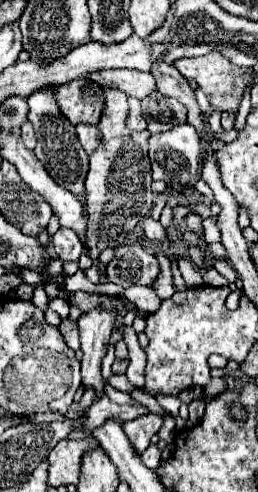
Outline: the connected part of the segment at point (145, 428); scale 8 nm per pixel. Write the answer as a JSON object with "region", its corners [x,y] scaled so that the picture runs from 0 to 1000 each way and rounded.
{"region":[[[566,841],[566,846],[543,846],[527,854],[504,854],[504,858],[473,862],[473,870],[481,870],[481,878],[488,878],[512,911],[543,927],[581,907],[589,886],[612,882],[620,866],[628,866],[628,850],[612,841]]]}

